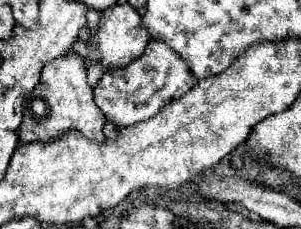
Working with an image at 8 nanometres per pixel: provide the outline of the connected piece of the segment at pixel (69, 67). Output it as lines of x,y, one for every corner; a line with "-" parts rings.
69,53
65,57
59,57
43,67
39,85
31,91
33,103
41,101
45,107
25,107
23,109
23,123
17,131
19,141
51,141
67,131
81,131
91,141
103,141
103,125
105,115
93,101
93,89
87,83
87,71
85,71
85,59
77,53

